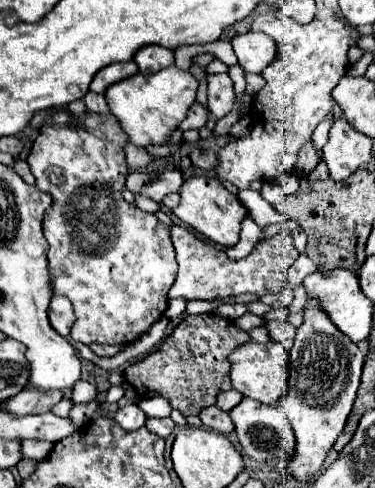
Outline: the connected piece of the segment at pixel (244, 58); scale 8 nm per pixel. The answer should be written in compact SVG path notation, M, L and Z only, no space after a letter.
M244 33L232 39L238 63L246 73L262 73L262 69L276 57L276 43L266 33Z

